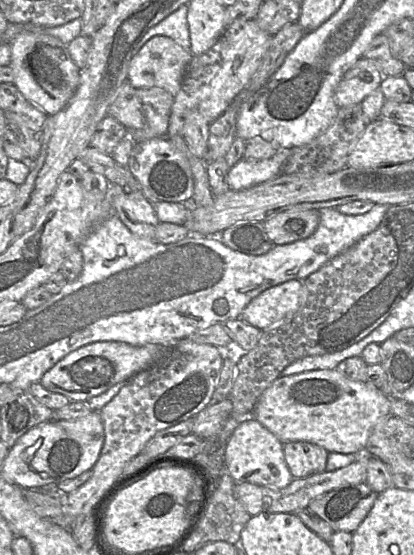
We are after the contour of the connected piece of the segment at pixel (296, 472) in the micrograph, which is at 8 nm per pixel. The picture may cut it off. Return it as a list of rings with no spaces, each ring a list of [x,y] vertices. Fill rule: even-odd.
[[[310,442],[284,443],[284,457],[293,478],[305,478],[326,471],[329,452]]]

